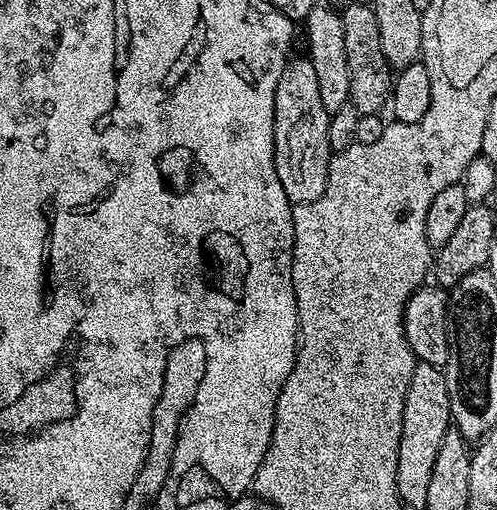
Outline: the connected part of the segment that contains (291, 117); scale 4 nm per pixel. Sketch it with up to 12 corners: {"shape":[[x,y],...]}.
{"shape":[[309,58],[274,103],[276,178],[293,204],[328,182],[330,112]]}

